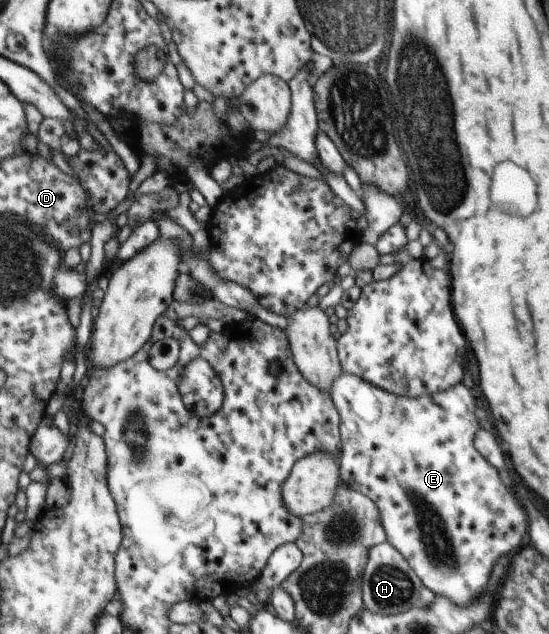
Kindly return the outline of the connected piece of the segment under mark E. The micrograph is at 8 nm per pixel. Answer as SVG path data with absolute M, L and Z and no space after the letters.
M341 373L329 391L341 409L340 481L360 491L377 505L387 542L407 561L422 585L435 596L448 598L467 608L480 599L488 587L498 558L513 553L527 531L525 513L498 479L497 469L477 453L473 433L477 432L475 403L471 393L457 385L449 393L411 399L395 396L353 374Z

